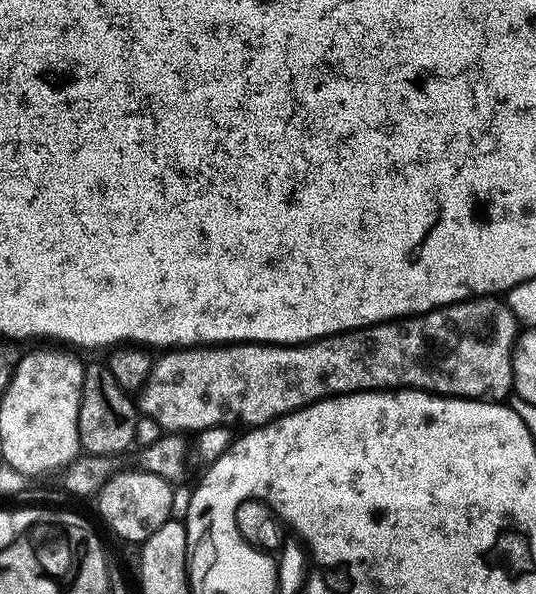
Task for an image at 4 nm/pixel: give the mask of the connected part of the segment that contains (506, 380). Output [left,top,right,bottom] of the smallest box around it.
[136,296,520,434]

